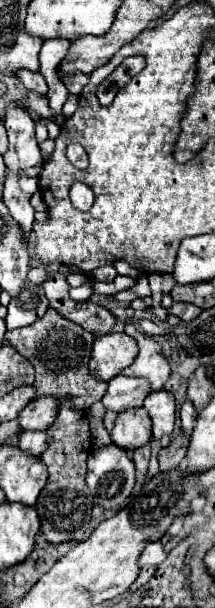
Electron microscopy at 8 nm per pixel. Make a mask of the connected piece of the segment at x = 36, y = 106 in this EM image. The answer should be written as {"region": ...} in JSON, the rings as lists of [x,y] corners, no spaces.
{"region":[[[26,92],[22,106],[26,106],[28,110],[32,110],[34,114],[42,116],[42,118],[54,118],[52,110],[48,108],[48,96],[42,98],[42,94],[34,94],[34,92]]]}

